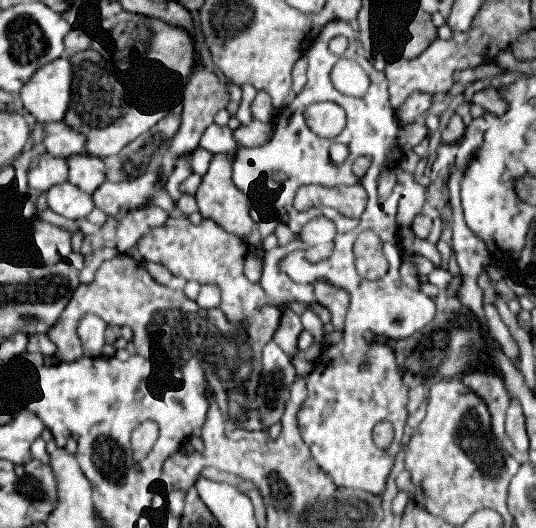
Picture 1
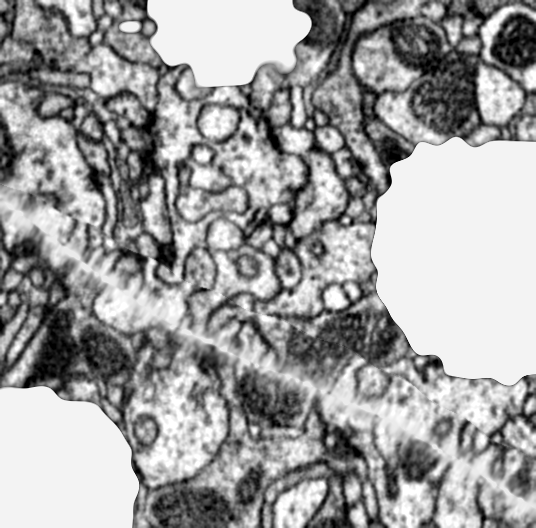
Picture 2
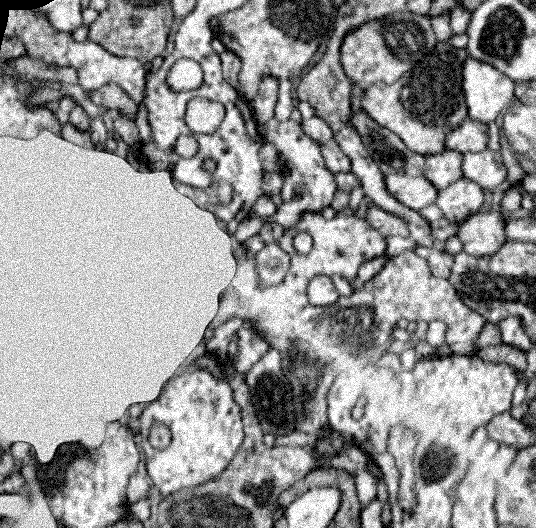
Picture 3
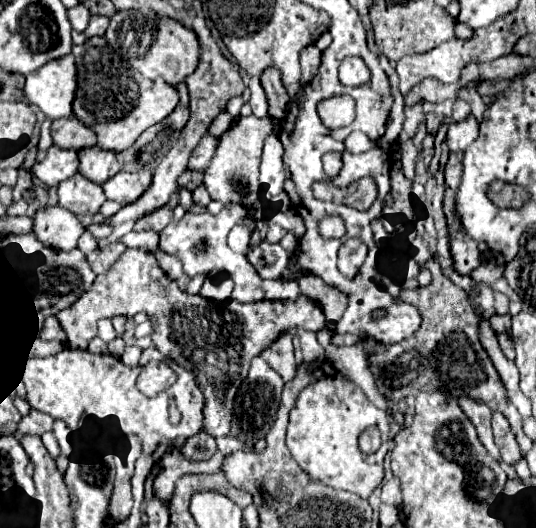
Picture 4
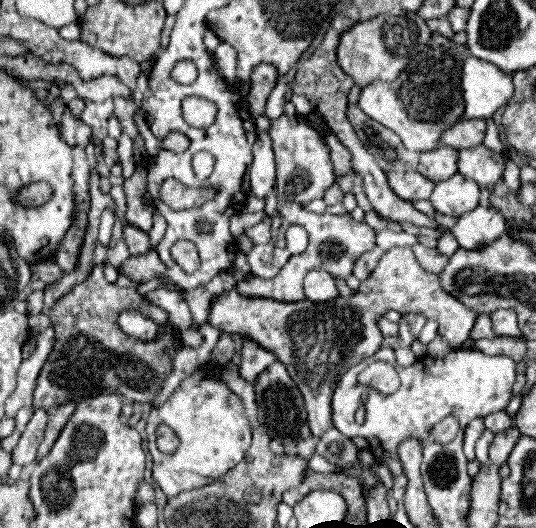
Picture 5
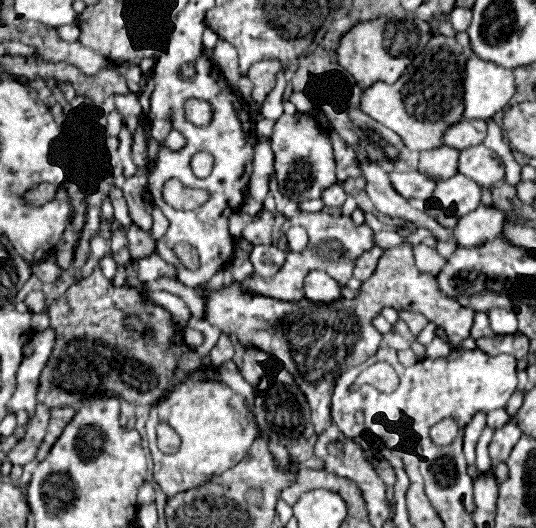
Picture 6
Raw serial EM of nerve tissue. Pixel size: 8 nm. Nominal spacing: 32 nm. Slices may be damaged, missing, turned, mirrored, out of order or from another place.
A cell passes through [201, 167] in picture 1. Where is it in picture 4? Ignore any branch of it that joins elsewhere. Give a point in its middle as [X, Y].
[200, 159]

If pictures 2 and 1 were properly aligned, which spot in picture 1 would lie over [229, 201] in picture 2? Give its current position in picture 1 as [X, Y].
[313, 198]

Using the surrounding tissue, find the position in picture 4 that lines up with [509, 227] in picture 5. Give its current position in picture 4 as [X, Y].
[26, 227]

